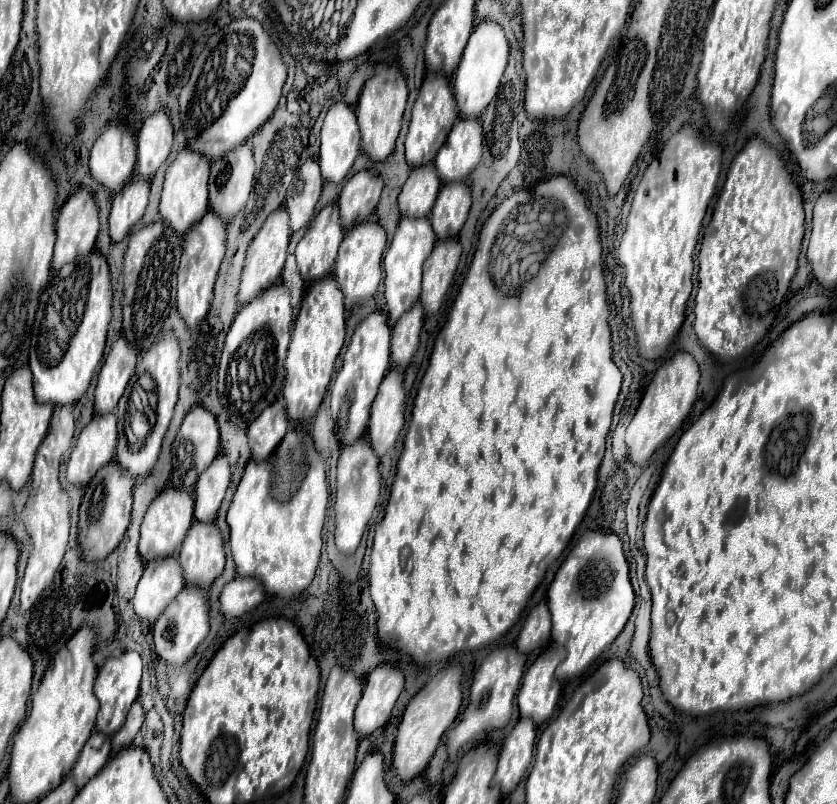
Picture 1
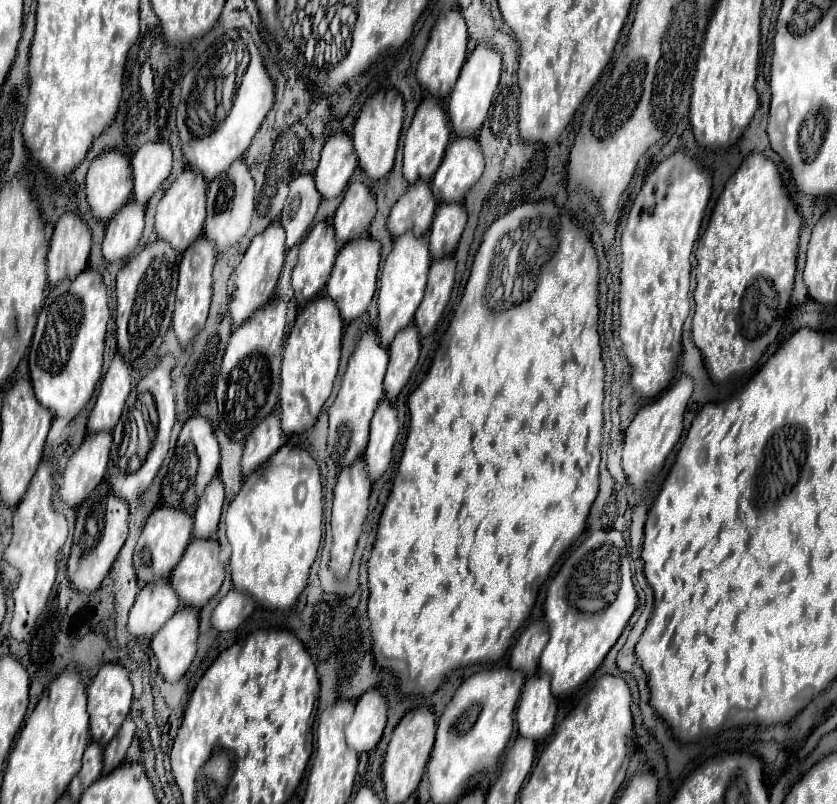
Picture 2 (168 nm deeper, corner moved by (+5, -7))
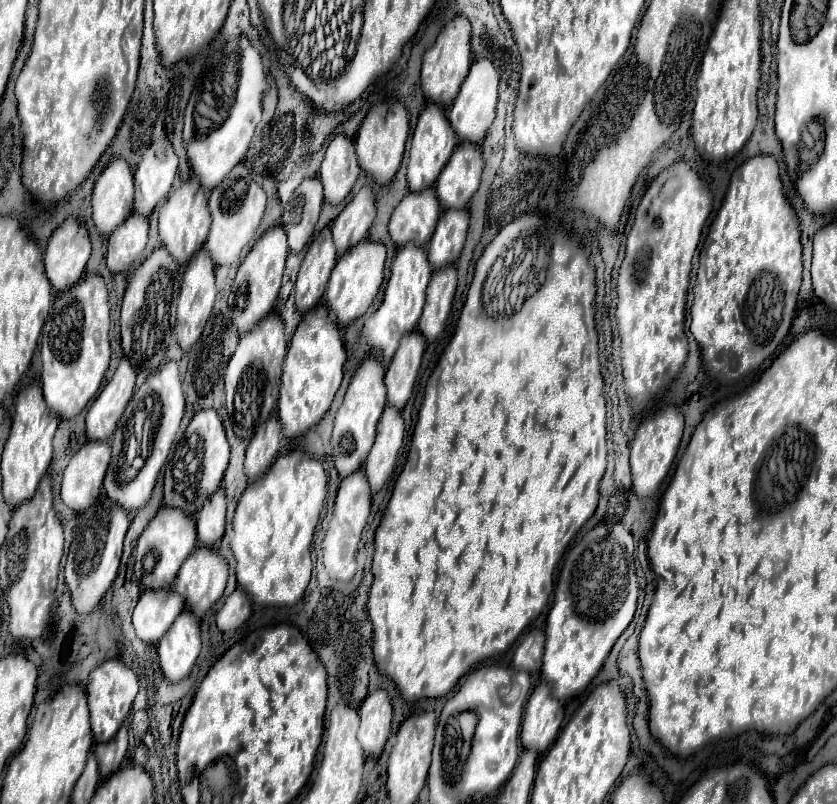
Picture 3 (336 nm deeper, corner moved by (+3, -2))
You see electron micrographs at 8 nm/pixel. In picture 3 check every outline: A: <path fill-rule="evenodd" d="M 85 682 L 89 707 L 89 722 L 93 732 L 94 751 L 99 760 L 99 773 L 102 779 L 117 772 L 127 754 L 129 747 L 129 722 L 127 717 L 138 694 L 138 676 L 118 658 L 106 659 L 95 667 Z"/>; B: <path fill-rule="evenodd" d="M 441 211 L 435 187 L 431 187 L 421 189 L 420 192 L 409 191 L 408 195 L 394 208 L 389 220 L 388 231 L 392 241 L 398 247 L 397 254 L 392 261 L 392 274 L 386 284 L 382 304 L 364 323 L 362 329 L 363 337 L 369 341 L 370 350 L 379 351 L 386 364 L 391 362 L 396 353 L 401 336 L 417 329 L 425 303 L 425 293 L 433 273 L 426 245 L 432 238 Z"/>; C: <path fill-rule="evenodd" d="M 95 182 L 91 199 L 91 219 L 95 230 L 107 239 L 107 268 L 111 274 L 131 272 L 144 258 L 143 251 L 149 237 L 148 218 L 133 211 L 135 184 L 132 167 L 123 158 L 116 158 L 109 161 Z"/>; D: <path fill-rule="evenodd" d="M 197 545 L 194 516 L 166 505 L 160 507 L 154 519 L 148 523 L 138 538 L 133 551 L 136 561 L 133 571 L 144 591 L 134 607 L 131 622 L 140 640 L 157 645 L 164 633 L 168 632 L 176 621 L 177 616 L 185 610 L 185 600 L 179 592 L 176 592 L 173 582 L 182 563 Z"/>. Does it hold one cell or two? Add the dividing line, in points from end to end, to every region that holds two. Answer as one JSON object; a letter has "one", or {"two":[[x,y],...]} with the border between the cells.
{"A":{"two":[[126,721],[107,742],[97,742],[95,744]]},"B":{"two":[[425,247],[409,241],[398,248]]},"C":{"two":[[132,210],[119,224],[106,238]]},"D":{"two":[[172,587],[158,589],[144,589]]}}

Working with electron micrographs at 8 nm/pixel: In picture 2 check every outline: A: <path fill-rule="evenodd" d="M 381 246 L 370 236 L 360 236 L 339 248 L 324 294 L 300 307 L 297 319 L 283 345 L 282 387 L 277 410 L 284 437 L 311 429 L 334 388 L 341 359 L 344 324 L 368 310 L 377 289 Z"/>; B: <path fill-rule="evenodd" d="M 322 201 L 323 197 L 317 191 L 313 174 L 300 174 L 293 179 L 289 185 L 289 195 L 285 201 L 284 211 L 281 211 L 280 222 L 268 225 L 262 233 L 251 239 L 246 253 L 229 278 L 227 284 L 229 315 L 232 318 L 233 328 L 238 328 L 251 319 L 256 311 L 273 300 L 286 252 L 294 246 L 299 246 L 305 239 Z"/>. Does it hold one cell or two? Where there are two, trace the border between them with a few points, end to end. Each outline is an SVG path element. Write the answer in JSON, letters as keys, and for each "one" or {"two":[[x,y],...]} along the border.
{"A":{"two":[[323,294],[326,294],[334,302],[344,323]]},"B":{"two":[[279,222],[284,230],[284,244],[287,249]]}}

